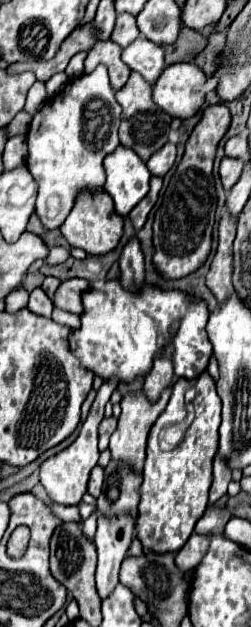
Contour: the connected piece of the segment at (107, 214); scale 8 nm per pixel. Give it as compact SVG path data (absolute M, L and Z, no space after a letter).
M102 192L98 194L98 198L78 198L66 222L62 224L60 232L64 234L66 242L72 248L82 248L90 256L104 256L118 246L122 238L122 228L124 228L124 220L116 214L114 202L110 202L110 196Z

